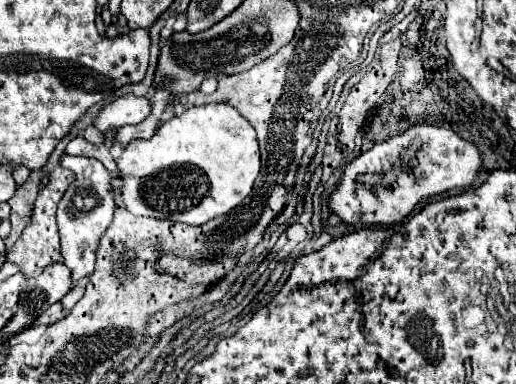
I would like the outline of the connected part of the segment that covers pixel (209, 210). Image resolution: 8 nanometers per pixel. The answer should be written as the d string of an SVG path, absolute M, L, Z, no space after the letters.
M207 104L189 108L181 116L163 122L149 140L129 142L115 160L121 180L121 202L137 216L165 218L203 226L205 222L233 210L251 192L259 174L259 144L255 128L231 104Z

